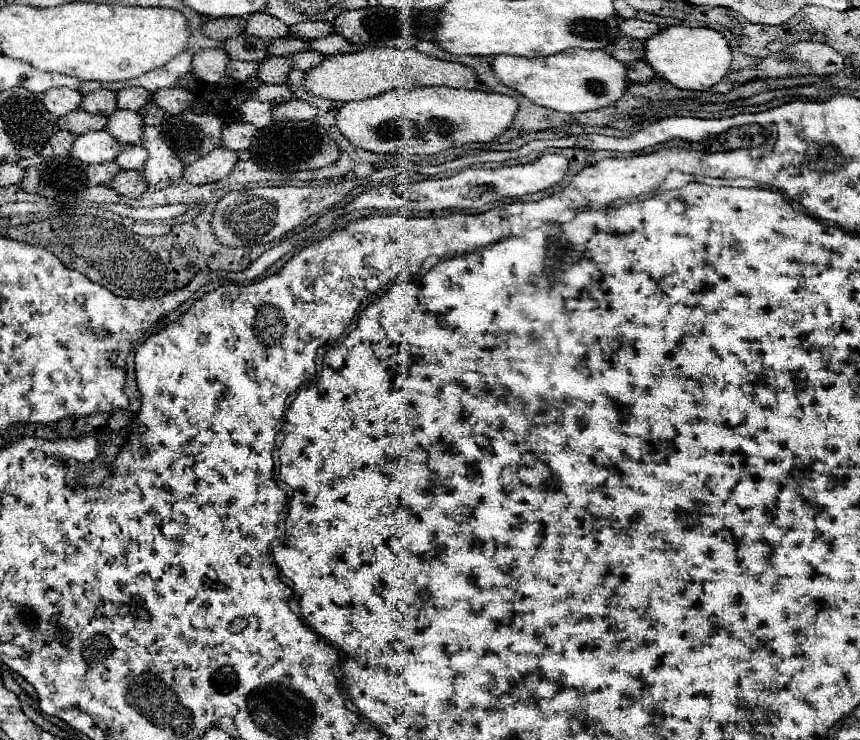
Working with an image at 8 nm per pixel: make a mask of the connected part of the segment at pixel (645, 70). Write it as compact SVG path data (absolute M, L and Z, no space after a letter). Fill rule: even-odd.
M644 60L632 62L632 66L626 66L626 68L628 68L628 80L630 82L646 84L646 82L650 82L656 76L654 70L652 70L652 66L648 62L644 62Z

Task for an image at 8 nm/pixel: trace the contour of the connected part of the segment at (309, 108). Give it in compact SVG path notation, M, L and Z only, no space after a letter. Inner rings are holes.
M290 100L286 104L276 106L272 118L276 122L280 122L280 120L312 120L316 114L318 114L316 106L302 102L302 100Z

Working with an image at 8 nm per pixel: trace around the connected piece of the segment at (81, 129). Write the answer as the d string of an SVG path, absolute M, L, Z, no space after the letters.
M74 110L72 114L66 114L64 118L58 120L58 126L62 130L74 132L74 134L84 134L90 130L104 130L108 124L106 116L96 116L96 114L88 114L84 110Z

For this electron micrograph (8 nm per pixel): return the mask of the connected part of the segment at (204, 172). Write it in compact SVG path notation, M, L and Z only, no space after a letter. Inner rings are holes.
M220 146L218 150L212 150L212 154L206 154L204 158L200 158L200 162L194 162L192 166L188 166L184 170L184 178L190 184L216 182L226 178L234 170L236 162L238 162L238 154Z

